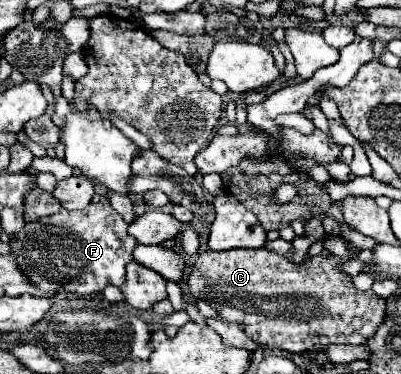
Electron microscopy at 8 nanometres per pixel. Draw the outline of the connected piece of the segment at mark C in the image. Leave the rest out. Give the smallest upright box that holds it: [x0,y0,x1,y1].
[191,249,385,353]

